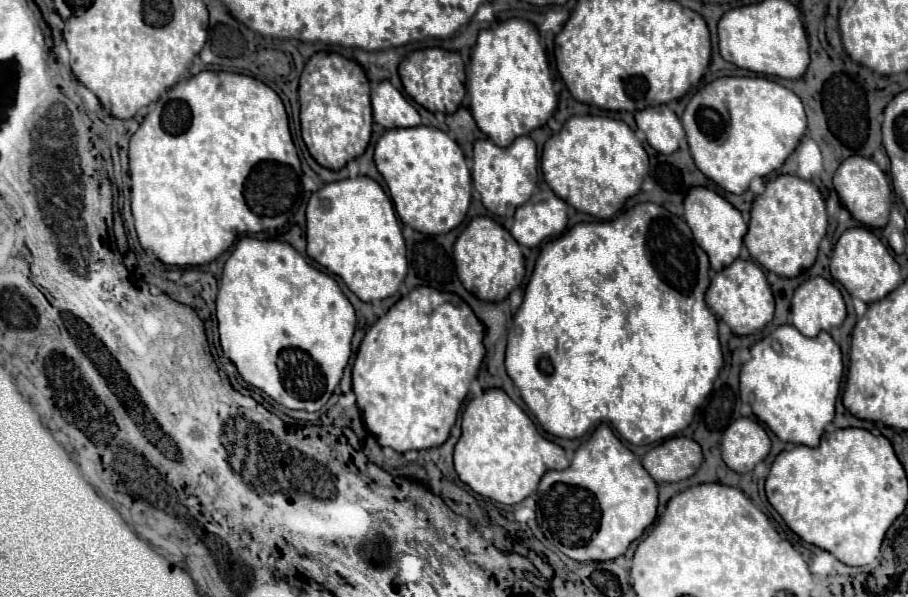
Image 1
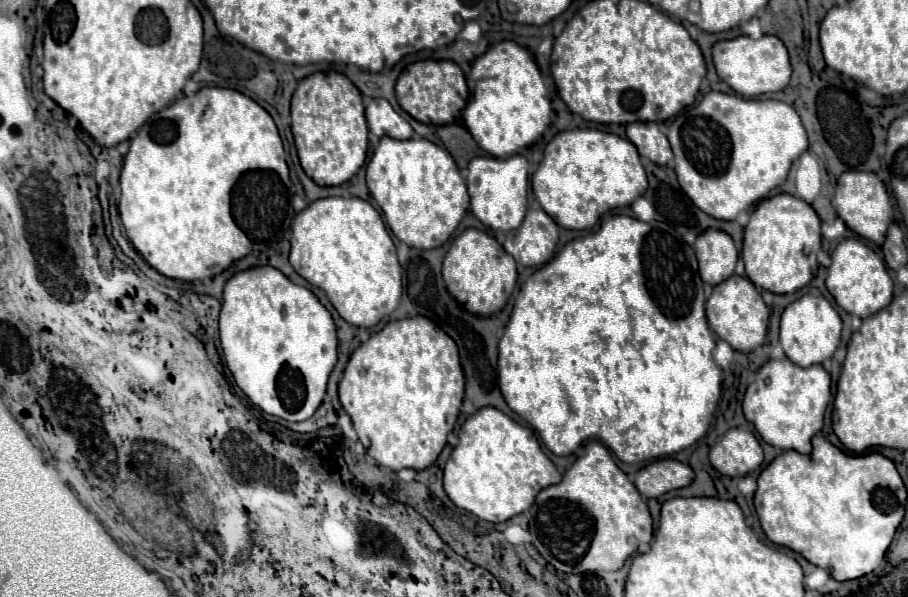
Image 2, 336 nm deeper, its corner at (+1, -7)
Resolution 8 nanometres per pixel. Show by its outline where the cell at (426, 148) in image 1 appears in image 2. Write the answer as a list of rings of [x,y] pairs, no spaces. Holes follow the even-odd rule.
[[[382,137],[366,167],[366,183],[368,183],[372,197],[384,211],[386,223],[390,225],[392,233],[400,241],[404,241],[406,245],[416,247],[416,249],[434,249],[434,247],[444,245],[450,239],[450,235],[454,233],[454,229],[460,225],[464,213],[470,207],[466,181],[460,177],[460,171],[454,163],[452,155],[446,149],[442,149],[436,143],[422,139],[422,137],[414,137],[414,139],[406,139],[406,141]]]

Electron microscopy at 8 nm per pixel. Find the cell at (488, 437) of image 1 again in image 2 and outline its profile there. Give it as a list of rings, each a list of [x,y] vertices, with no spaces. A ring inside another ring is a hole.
[[[482,407],[470,415],[444,467],[444,491],[456,507],[478,515],[484,521],[502,523],[524,513],[540,489],[560,483],[562,475],[542,451],[534,431],[516,423],[496,407]]]

